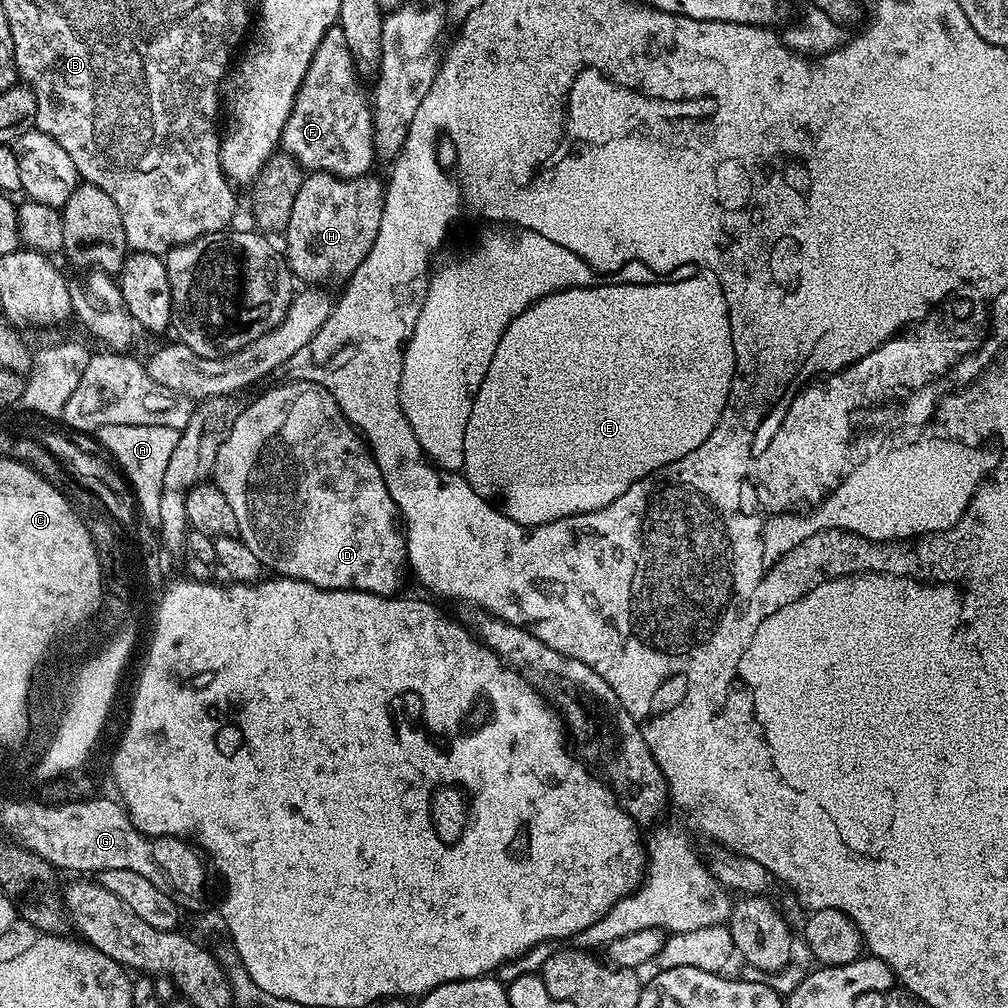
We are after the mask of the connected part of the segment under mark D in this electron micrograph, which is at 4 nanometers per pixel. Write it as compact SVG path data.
M305 380L287 383L262 393L253 404L252 401L245 403L242 414L234 422L230 434L218 450L214 483L222 490L222 494L226 494L226 502L230 502L230 507L234 510L236 532L246 542L246 546L250 546L260 565L267 571L269 568L272 571L269 573L276 576L298 578L319 588L353 588L371 592L374 596L391 596L399 589L396 587L400 584L400 571L406 568L406 541L396 503L390 498L388 483L382 478L374 457L362 447L362 440L356 429L342 414L340 403L326 389Z

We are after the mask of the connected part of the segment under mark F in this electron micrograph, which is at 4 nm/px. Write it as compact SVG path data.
M338 26L326 30L306 70L306 78L302 78L302 86L294 98L290 118L286 118L286 126L280 135L283 151L289 152L301 168L308 172L329 172L345 178L363 176L371 169L368 167L372 164L372 155L377 155L378 152L372 136L374 115L369 89L364 89L360 83L362 80L356 71L356 63L352 60L350 46L346 44L346 34L342 34Z

